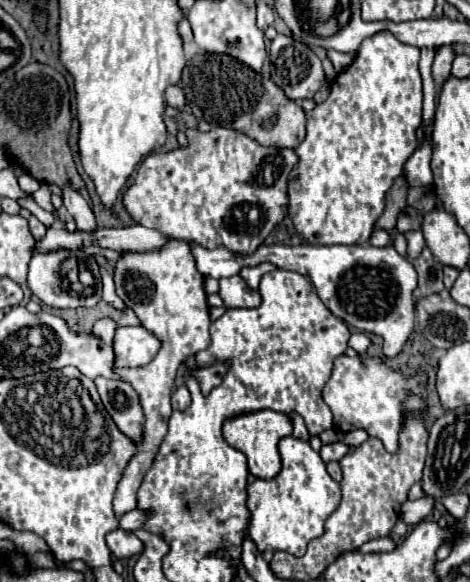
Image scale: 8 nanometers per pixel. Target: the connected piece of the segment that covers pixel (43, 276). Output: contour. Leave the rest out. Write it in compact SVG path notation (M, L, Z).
M47 252L35 254L29 262L29 278L27 284L31 292L53 308L77 308L81 302L71 298L65 290L61 290L61 262L69 256L69 252Z

